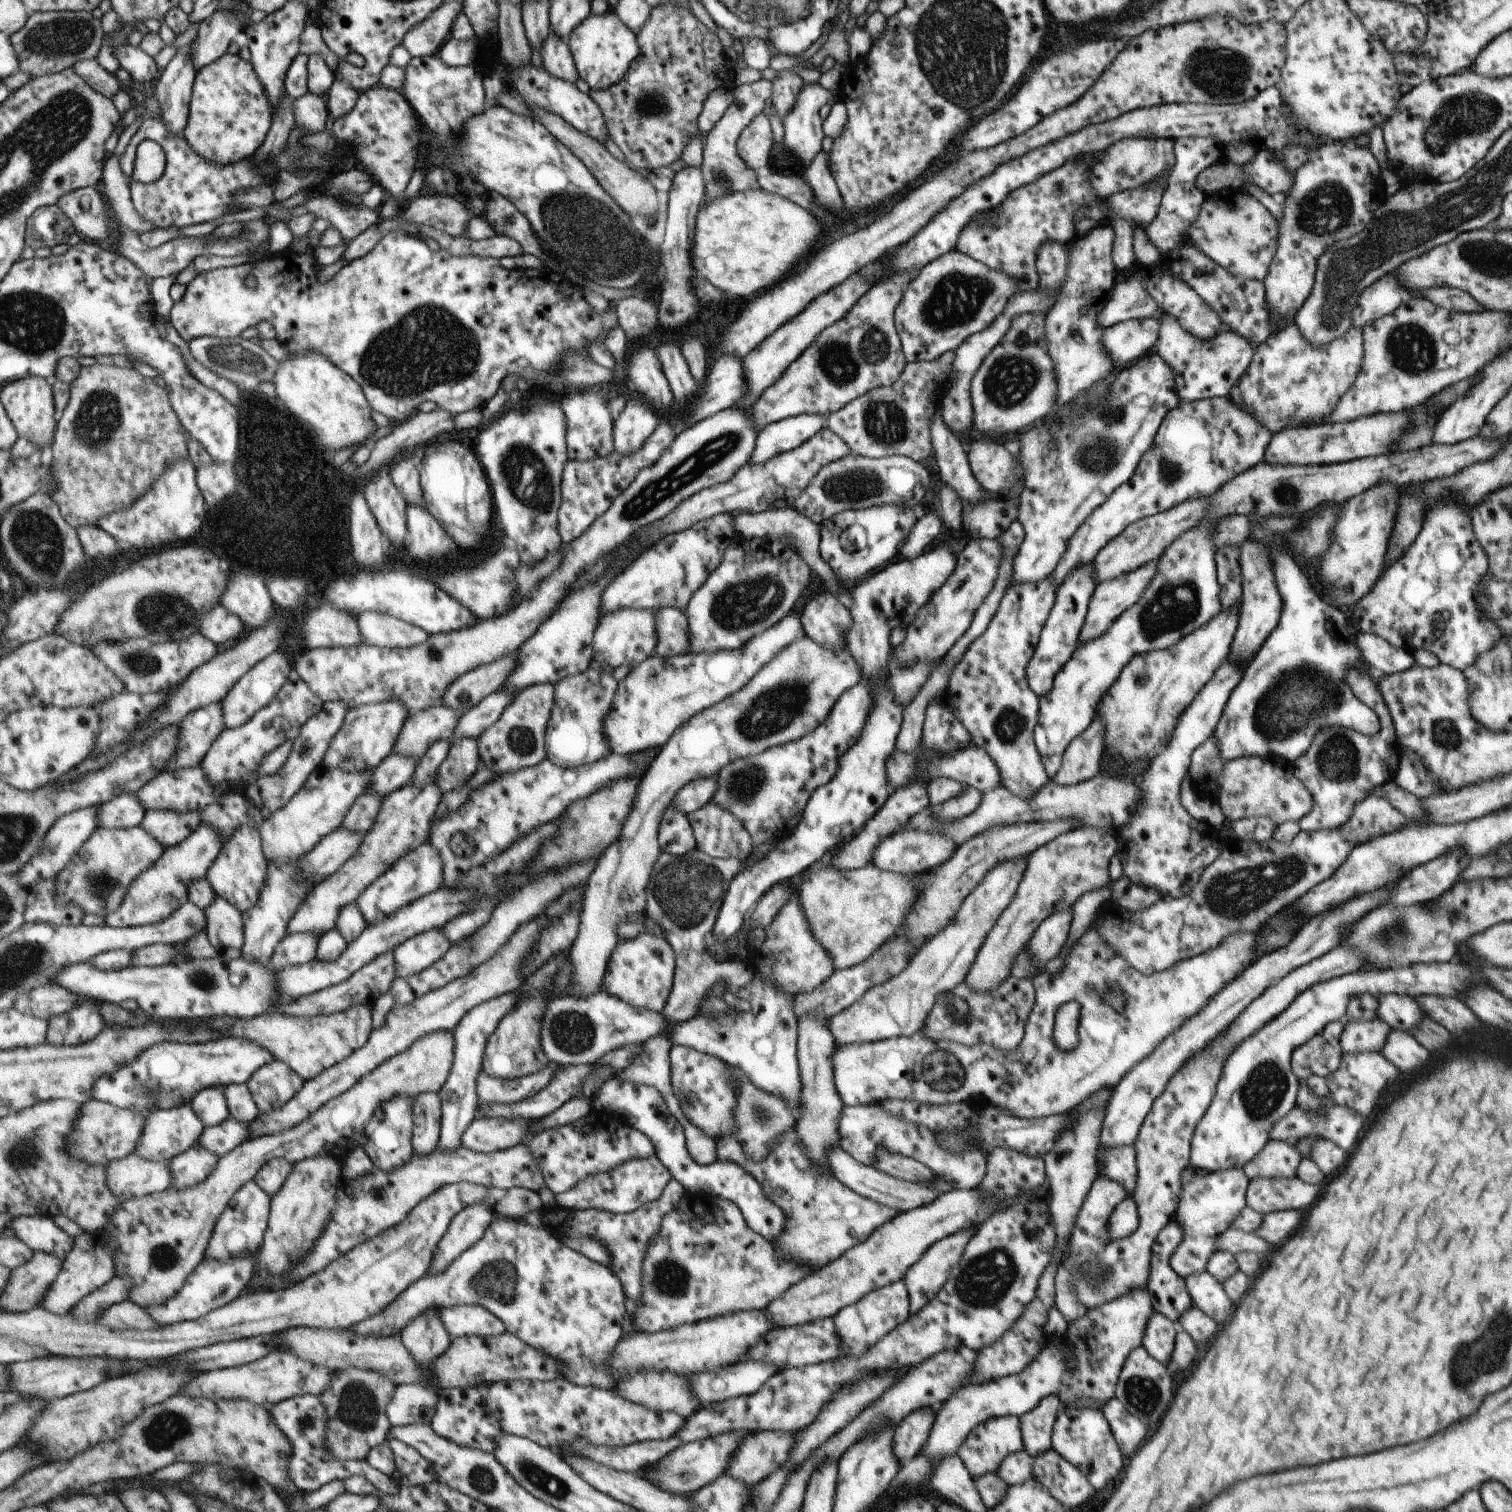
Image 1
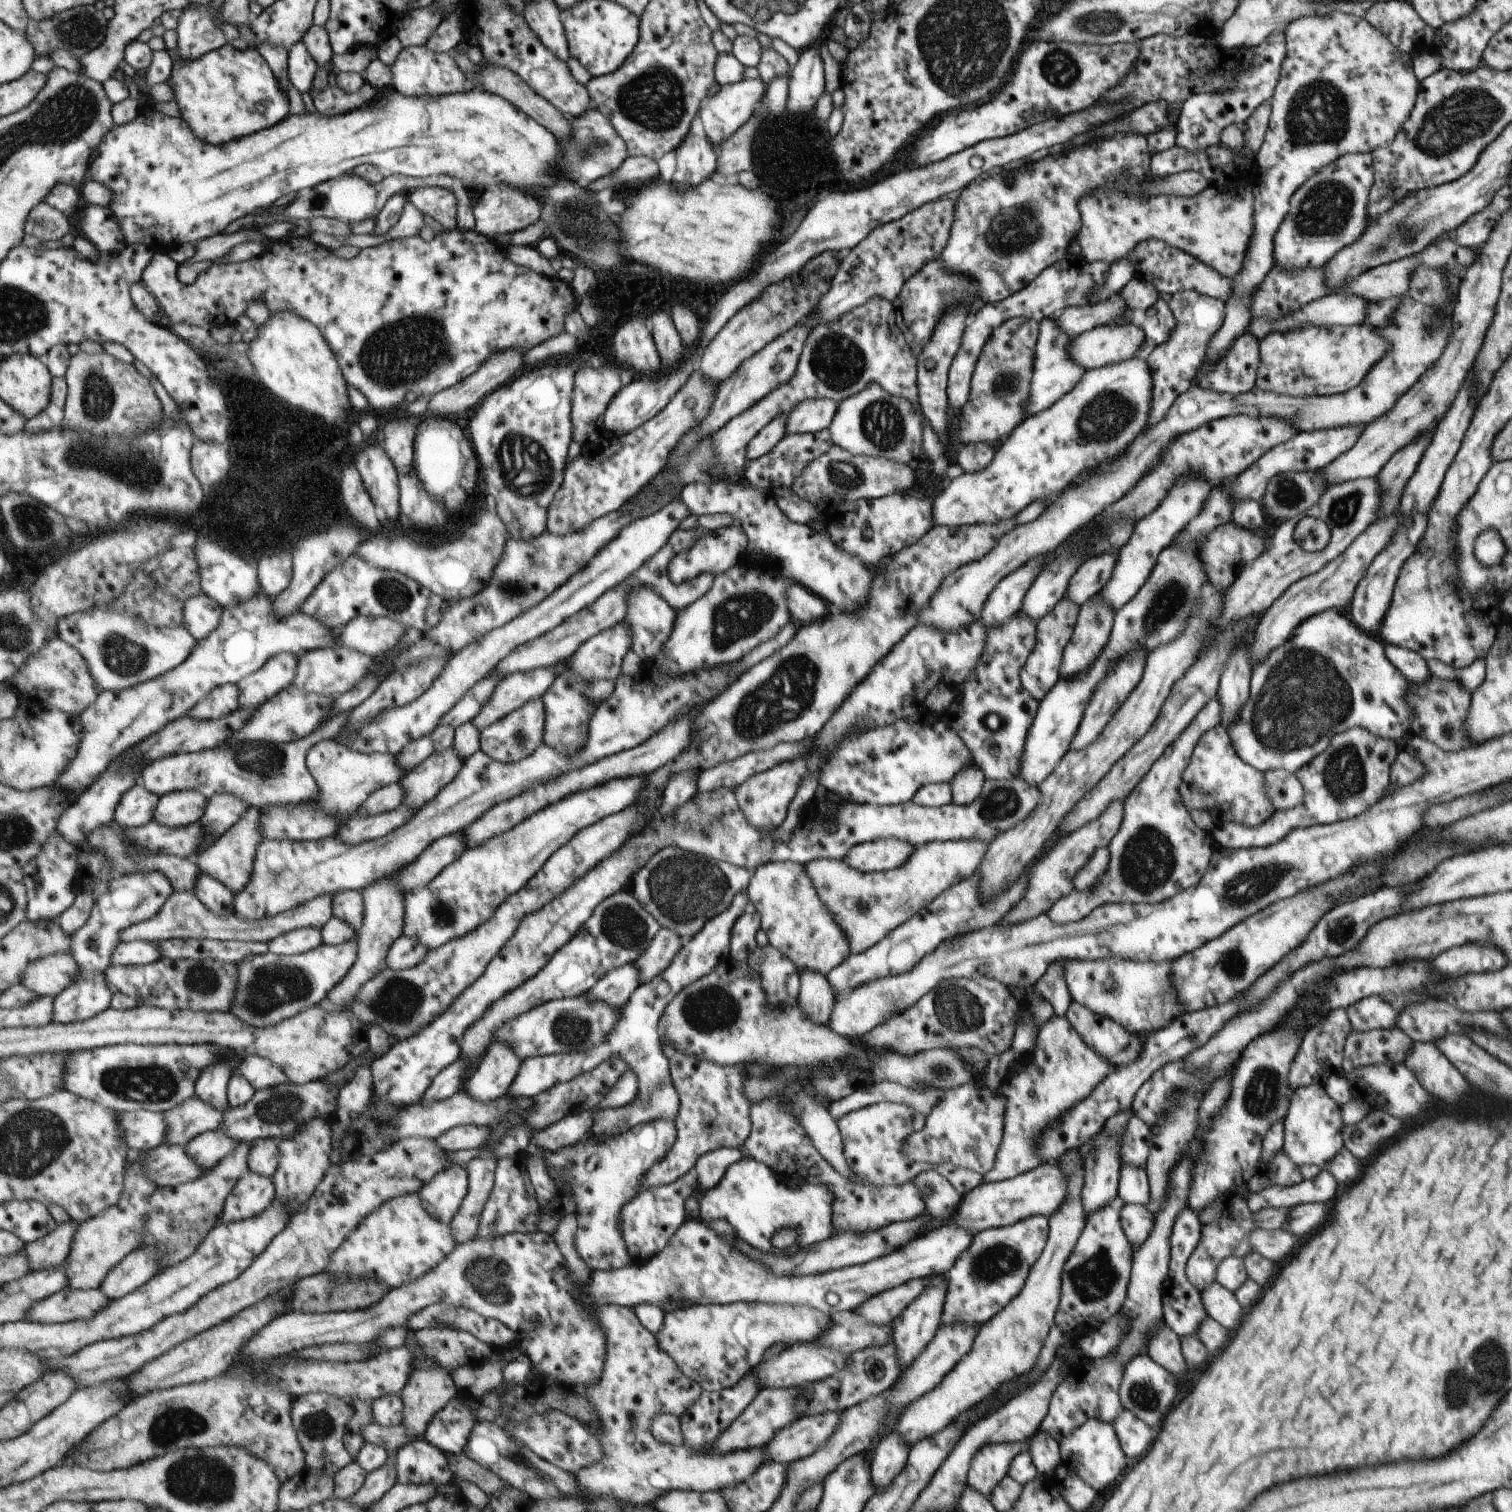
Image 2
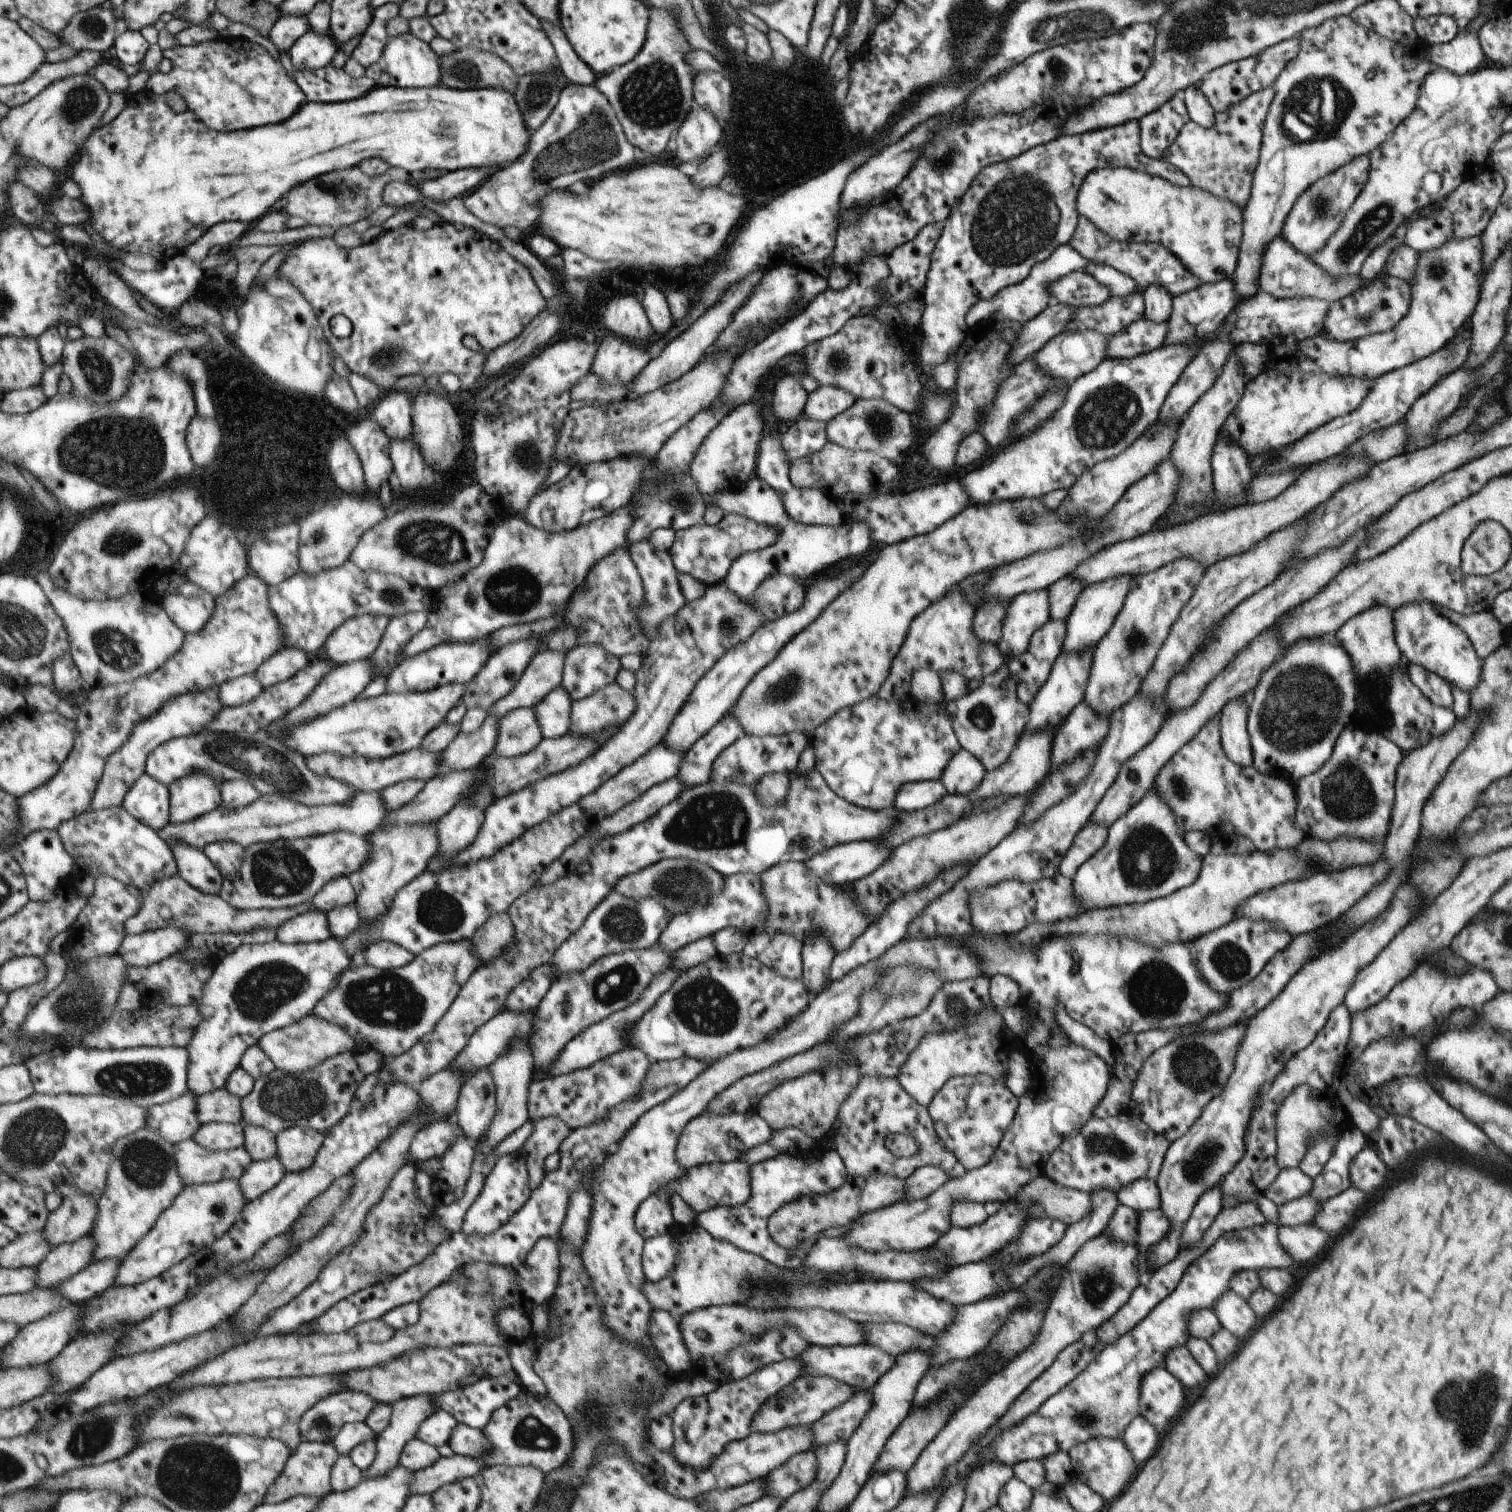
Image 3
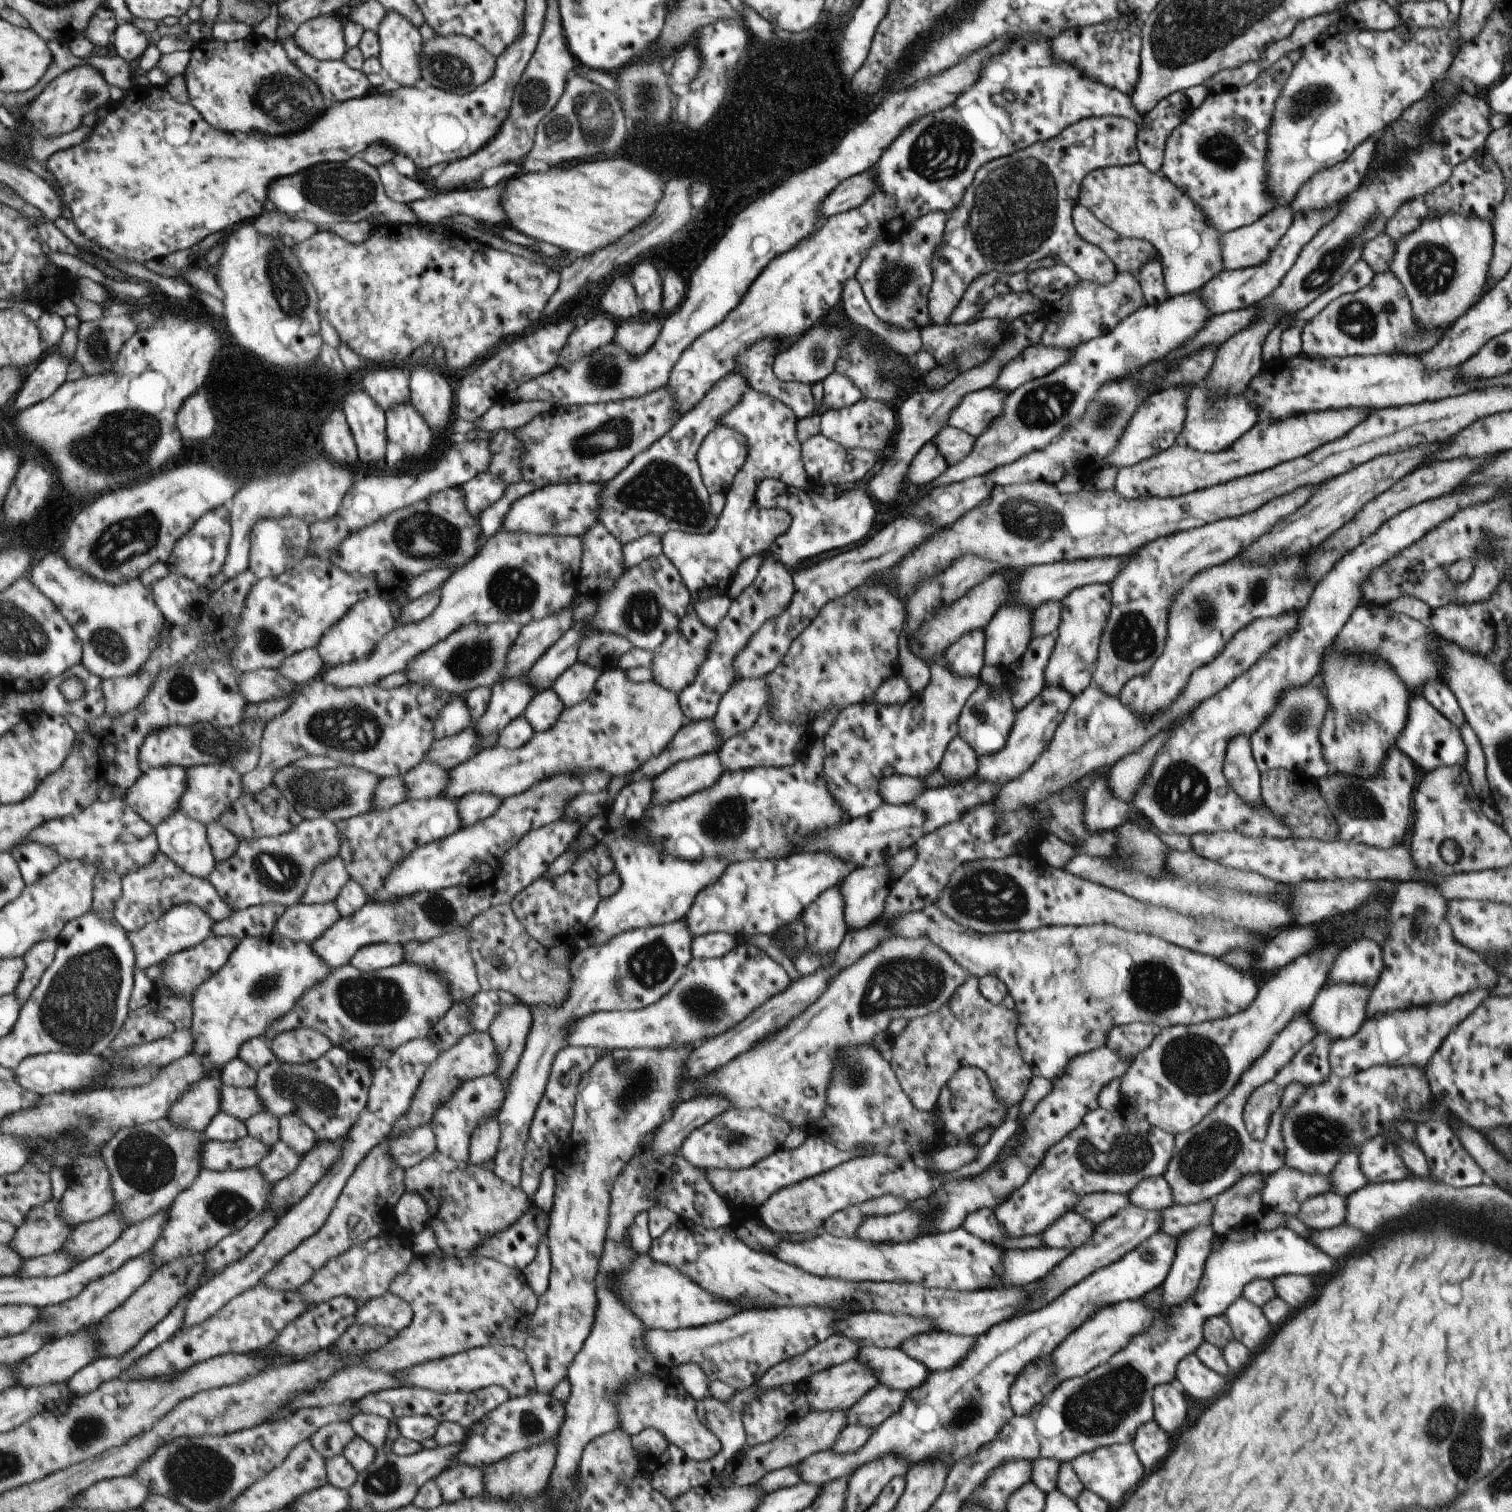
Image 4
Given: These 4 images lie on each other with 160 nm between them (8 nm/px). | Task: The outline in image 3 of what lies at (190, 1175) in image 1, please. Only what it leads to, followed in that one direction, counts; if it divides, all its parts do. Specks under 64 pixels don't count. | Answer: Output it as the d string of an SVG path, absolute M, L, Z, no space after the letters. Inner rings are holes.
M209 1123L203 1125L194 1138L212 1151L238 1149L246 1144L246 1132L241 1123Z

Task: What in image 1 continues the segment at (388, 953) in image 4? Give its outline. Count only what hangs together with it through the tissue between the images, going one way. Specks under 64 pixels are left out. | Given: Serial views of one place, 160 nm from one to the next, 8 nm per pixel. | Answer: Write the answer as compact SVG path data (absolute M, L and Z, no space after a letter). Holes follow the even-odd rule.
M433 929L406 940L394 950L399 977L415 976L441 960L453 942L441 929Z

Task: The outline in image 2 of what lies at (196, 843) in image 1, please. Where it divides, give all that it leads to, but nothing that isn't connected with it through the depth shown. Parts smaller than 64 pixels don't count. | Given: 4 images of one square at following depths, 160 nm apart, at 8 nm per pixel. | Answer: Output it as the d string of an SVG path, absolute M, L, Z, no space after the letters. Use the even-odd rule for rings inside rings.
M212 793L205 814L200 820L200 825L204 829L204 839L200 842L197 854L213 846L234 824L237 824L247 810L249 808L243 806L241 798L237 795ZM151 871L120 875L112 880L103 896L97 898L90 921L73 934L71 954L78 962L80 974L76 983L56 996L53 1022L69 1024L83 1022L101 1014L111 1006L113 993L107 984L105 971L111 966L111 955L121 942L121 933L130 926L156 917L175 892L165 873Z

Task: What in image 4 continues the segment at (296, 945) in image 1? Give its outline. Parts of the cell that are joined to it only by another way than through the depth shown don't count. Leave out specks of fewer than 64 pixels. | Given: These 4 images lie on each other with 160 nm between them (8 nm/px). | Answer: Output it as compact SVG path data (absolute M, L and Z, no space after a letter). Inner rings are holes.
M336 902L326 904L295 904L275 924L275 933L285 939L307 943L319 940L333 924L341 919Z

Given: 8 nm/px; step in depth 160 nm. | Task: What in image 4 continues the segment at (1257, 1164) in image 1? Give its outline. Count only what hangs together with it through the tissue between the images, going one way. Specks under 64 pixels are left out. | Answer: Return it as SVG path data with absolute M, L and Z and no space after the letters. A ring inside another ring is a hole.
M1284 1167L1265 1175L1259 1200L1261 1209L1278 1214L1297 1214L1301 1204L1313 1196L1331 1193L1331 1178L1326 1175L1306 1174Z

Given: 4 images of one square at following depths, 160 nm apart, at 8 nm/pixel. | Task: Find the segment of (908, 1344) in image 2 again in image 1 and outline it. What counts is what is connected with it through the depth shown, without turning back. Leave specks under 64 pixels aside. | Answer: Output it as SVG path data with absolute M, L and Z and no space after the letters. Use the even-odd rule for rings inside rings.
M977 1228L954 1232L933 1244L909 1272L903 1282L909 1292L909 1312L917 1312L943 1286L949 1271L957 1266L963 1249Z

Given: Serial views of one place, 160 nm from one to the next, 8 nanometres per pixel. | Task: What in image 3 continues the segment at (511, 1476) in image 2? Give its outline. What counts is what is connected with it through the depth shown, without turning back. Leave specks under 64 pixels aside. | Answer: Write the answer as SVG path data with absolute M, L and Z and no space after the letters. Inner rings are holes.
M465 1423L458 1425L448 1445L455 1454L472 1459L484 1459L492 1451L491 1443L484 1432Z

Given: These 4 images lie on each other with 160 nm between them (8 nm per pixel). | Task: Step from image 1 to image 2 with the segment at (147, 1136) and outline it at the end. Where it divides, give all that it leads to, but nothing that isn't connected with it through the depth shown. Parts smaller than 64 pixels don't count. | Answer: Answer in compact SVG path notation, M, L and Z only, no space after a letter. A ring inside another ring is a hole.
M191 1097L164 1113L168 1124L165 1144L189 1144L196 1136L217 1131L224 1119L225 1111L213 1108L199 1097Z

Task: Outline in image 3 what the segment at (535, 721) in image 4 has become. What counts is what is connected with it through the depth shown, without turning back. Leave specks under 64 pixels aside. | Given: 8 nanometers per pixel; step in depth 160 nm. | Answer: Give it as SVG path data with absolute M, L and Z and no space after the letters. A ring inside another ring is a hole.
M559 685L534 704L532 709L543 739L568 734L572 701L570 694Z

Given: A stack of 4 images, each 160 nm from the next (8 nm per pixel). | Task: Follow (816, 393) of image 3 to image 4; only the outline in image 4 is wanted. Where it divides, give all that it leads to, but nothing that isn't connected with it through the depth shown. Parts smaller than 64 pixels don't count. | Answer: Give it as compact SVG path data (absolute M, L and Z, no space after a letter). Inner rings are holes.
M832 372L822 381L821 405L838 410L858 402L863 396L848 377Z

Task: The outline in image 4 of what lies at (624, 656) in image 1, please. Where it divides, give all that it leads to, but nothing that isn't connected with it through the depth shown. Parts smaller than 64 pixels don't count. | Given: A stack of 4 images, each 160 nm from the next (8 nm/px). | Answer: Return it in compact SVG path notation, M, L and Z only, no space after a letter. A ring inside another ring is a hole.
M577 661L551 684L550 689L561 700L562 707L574 706L589 696L600 672L600 670Z

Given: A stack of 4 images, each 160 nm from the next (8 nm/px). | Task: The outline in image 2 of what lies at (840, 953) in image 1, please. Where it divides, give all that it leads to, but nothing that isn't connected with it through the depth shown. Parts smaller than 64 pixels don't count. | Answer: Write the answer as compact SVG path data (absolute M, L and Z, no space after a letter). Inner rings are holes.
M945 841L915 845L909 858L901 866L886 871L861 873L851 868L845 860L812 860L802 865L815 889L817 898L824 904L827 912L844 933L850 954L859 954L881 940L888 932L903 924L928 902L939 896L945 889L957 884L974 874L986 851L987 843L983 841Z

